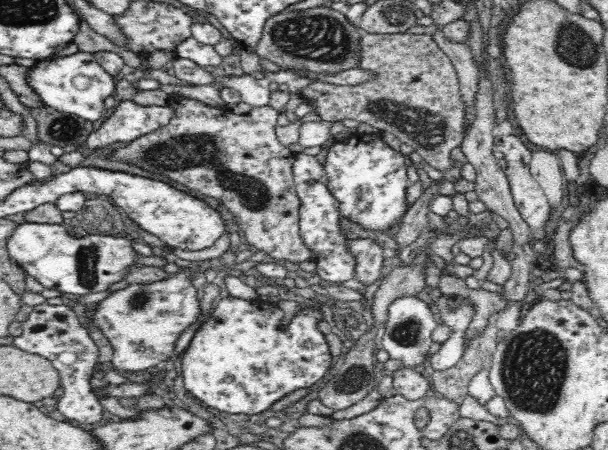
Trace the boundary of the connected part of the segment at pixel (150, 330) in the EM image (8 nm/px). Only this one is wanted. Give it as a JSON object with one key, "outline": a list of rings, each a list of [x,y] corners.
{"outline":[[[192,267],[181,268],[180,272],[170,274],[166,280],[152,284],[128,284],[96,304],[94,325],[103,331],[112,345],[114,370],[144,371],[162,366],[173,356],[180,334],[204,314],[200,311],[197,290],[191,278],[194,273],[196,270]]]}

